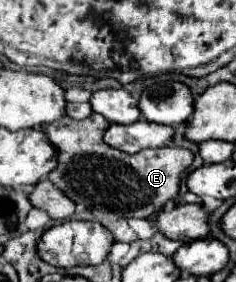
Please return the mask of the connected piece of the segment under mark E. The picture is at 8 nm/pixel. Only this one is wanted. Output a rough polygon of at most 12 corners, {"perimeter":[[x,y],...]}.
{"perimeter":[[108,120],[42,124],[48,180],[74,204],[148,218],[178,196],[186,148],[124,154]]}

